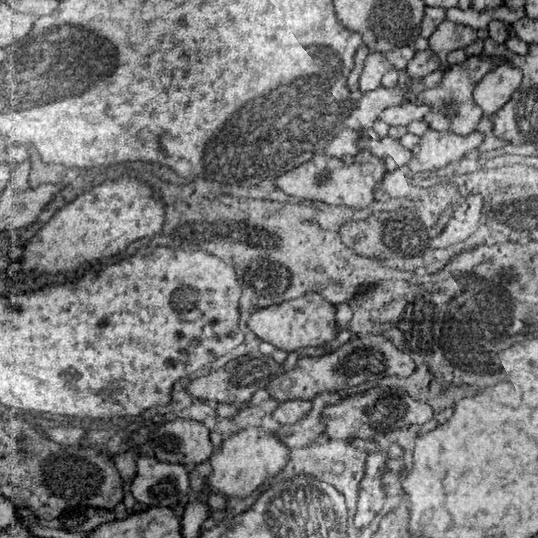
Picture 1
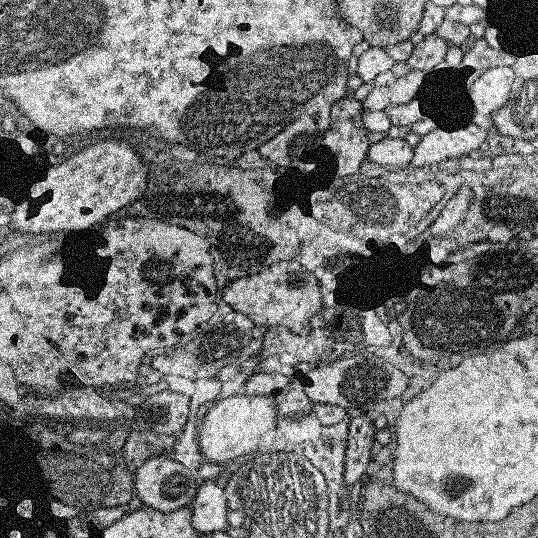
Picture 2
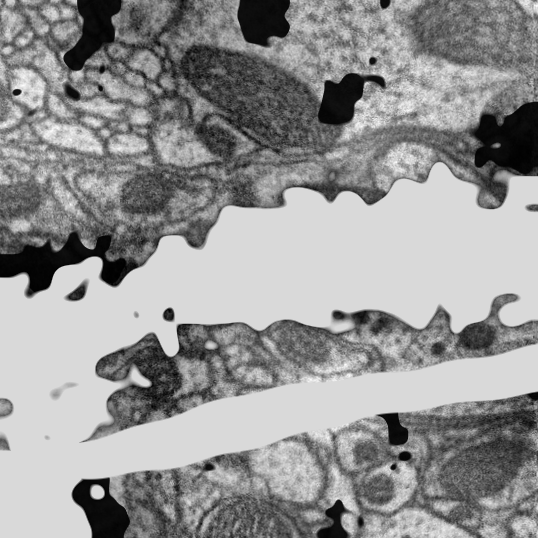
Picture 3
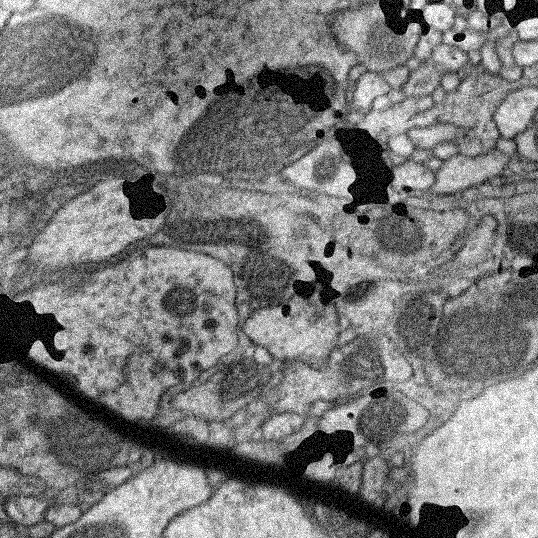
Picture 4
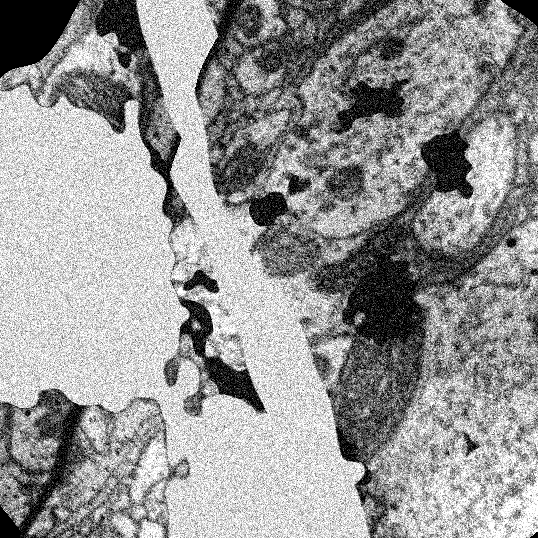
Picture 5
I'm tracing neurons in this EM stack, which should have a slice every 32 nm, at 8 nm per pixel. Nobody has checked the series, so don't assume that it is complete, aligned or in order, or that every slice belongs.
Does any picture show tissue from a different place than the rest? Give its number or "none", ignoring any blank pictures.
none

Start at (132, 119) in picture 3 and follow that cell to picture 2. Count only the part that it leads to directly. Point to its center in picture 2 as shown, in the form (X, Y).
(379, 124)

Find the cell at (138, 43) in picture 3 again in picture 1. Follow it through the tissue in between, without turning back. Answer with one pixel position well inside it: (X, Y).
(387, 18)

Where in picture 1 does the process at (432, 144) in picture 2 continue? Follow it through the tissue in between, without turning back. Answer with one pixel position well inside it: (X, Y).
(436, 149)

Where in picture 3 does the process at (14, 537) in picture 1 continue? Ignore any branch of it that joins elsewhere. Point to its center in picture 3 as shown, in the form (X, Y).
(530, 530)

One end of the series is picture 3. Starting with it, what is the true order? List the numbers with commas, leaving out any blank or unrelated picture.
3, 2, 4, 5, 1

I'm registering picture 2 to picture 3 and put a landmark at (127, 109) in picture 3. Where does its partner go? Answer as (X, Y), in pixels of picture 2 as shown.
(393, 113)

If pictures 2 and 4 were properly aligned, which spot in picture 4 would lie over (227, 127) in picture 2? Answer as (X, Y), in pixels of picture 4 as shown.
(223, 154)

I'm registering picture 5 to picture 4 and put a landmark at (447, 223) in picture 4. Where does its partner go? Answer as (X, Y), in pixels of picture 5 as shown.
(129, 418)

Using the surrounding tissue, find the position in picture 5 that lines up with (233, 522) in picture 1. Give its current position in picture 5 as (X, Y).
(147, 70)

